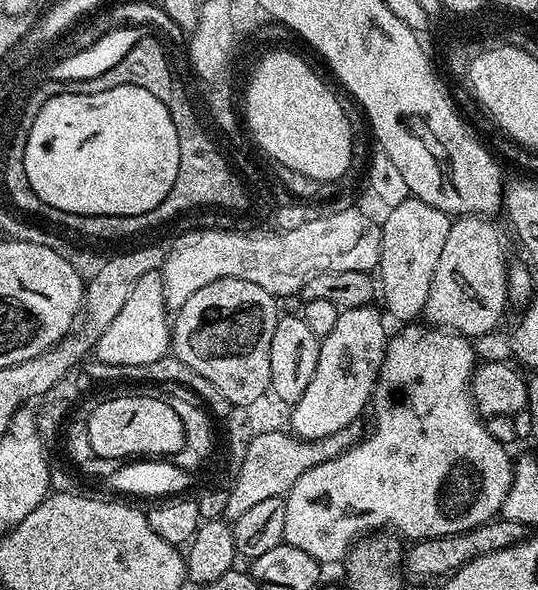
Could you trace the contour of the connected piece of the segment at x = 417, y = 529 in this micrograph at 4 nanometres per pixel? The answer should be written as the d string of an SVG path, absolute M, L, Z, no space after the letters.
M405 326L397 337L388 341L385 350L385 361L381 363L381 372L377 376L377 386L371 397L371 412L373 408L373 429L368 429L367 435L350 446L348 450L339 454L330 461L321 465L315 465L308 469L293 486L288 495L284 497L285 513L281 516L283 522L284 543L298 547L304 553L312 556L322 566L328 566L336 562L344 561L348 551L366 534L376 533L378 530L392 530L398 537L409 542L419 540L439 539L441 536L459 535L461 532L469 532L473 528L482 527L500 513L511 490L513 480L514 457L509 457L510 449L506 445L495 442L487 430L485 420L477 411L477 405L473 400L473 374L479 364L479 357L474 341L468 336L461 336L458 332L451 332L448 328L413 328L417 326Z

